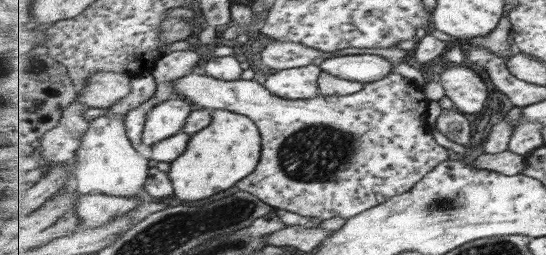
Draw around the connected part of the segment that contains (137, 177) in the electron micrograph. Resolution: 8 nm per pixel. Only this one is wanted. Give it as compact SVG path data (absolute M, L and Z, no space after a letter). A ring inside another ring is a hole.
M150 73L139 74L130 77L132 91L116 102L114 106L107 108L107 112L91 121L87 134L82 138L83 146L79 149L74 161L74 179L78 192L81 195L93 195L94 193L110 194L110 196L126 196L126 198L138 198L146 196L146 180L150 171L150 159L135 148L127 134L124 117L132 109L137 109L142 103L149 101L156 95L156 84Z

